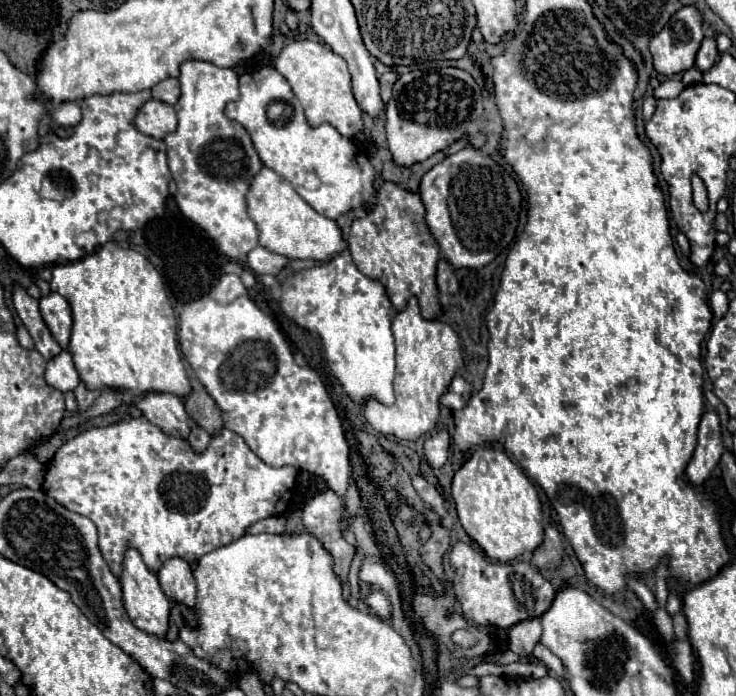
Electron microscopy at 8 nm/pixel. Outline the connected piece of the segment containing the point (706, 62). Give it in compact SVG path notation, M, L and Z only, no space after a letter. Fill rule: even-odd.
M707 37L703 43L701 43L701 49L697 51L697 59L695 59L695 67L705 73L707 69L711 69L711 65L715 63L715 57L717 57L717 47L715 47L715 39Z

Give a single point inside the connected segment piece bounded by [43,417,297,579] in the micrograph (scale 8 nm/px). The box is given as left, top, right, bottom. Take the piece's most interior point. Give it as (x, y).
(144, 490)

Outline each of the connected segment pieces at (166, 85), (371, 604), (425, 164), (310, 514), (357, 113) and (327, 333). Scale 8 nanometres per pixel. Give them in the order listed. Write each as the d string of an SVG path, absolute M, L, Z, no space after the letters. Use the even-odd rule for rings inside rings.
M165 79L165 81L157 83L151 91L153 91L153 99L159 99L167 105L175 105L179 99L179 93L181 93L179 79Z
M369 591L363 599L361 599L379 619L383 621L391 621L391 603L387 599L387 595L383 591Z
M437 153L433 157L429 157L427 161L421 161L421 163L415 163L411 167L401 167L401 165L395 165L395 161L387 161L383 165L383 171L381 171L381 177L385 181L393 181L397 183L399 187L411 191L411 193L417 193L419 191L419 183L421 183L421 177L433 167L437 165L441 159L445 157L445 153Z
M321 491L303 507L303 525L307 533L319 537L323 547L333 557L333 569L341 581L347 581L351 559L355 557L355 549L341 537L339 519L343 513L341 497L333 491Z
M307 39L293 41L283 47L279 57L275 59L275 69L287 79L295 97L301 101L311 127L329 123L345 137L355 137L359 131L363 131L363 111L359 109L353 97L347 63L343 61L343 57L335 55L327 45Z
M347 249L327 263L287 277L281 283L279 307L289 321L321 337L331 373L357 405L365 405L369 399L383 405L395 401L395 345L391 321L397 311L393 309L383 285L363 275L355 267Z

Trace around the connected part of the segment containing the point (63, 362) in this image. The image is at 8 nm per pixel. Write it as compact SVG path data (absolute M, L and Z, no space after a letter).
M63 349L59 355L49 359L45 369L45 381L61 393L73 391L79 385L79 373L75 369L69 349Z

